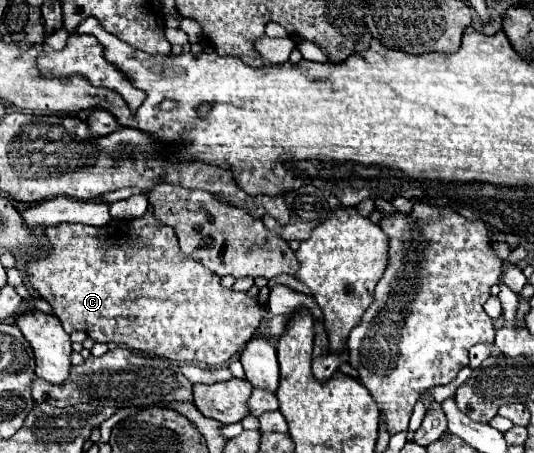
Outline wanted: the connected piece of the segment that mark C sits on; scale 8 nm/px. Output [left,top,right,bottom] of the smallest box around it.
[25,205,267,367]

